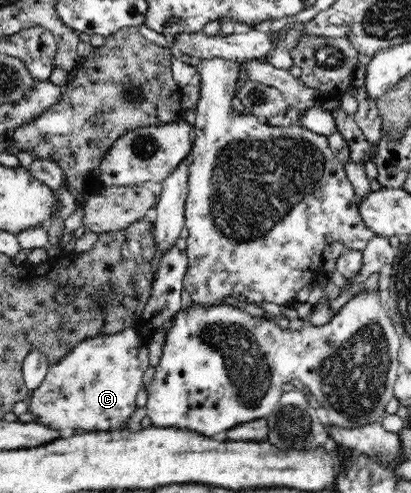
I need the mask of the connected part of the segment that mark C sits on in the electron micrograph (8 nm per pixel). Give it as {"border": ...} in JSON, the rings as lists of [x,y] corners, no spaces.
{"border":[[[172,246],[170,250],[163,252],[159,262],[150,298],[140,316],[140,323],[134,327],[128,327],[116,334],[104,334],[95,338],[88,338],[74,346],[58,362],[47,370],[46,378],[37,390],[31,391],[28,398],[30,402],[29,413],[38,415],[37,423],[52,427],[53,430],[82,429],[82,432],[108,432],[128,429],[128,420],[136,412],[136,397],[142,392],[142,376],[148,370],[148,344],[154,333],[161,331],[163,324],[168,322],[176,312],[182,308],[180,294],[182,294],[183,278],[188,268],[189,258],[187,252]]]}

